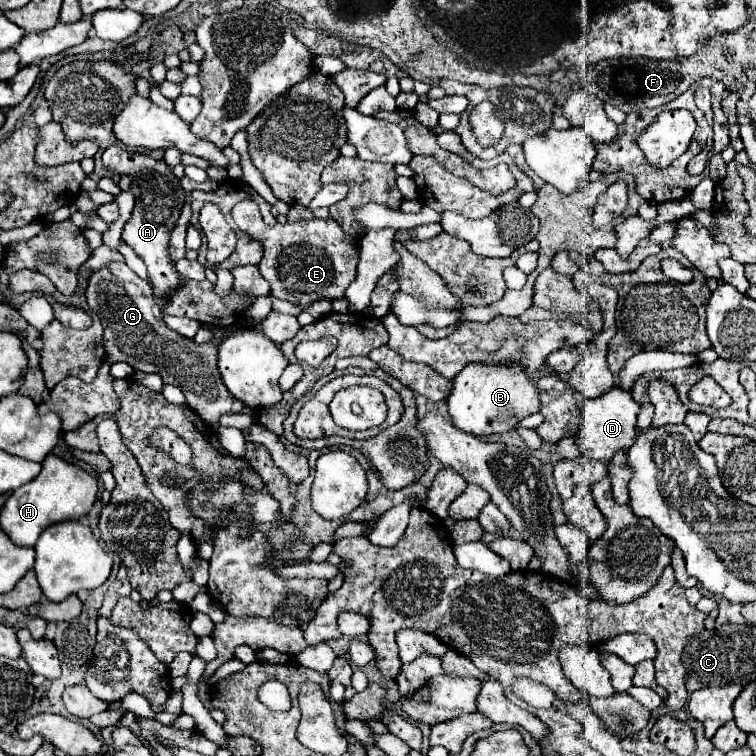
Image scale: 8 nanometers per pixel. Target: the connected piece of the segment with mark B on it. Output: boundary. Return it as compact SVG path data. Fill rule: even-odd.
M466 366L454 380L452 392L446 398L448 406L454 406L454 424L460 430L478 436L504 434L518 426L524 416L540 410L538 392L532 378L526 378L518 366Z

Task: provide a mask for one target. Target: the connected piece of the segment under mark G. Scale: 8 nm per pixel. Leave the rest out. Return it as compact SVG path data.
M108 262L96 270L90 276L86 300L90 310L94 310L102 320L102 344L108 354L108 364L128 362L134 370L152 370L160 374L164 384L174 384L184 390L188 406L212 428L218 428L218 418L222 414L240 414L246 408L222 386L222 380L218 378L216 346L198 346L194 340L186 340L178 332L164 328L162 308L154 302L152 286L136 276L124 262Z

